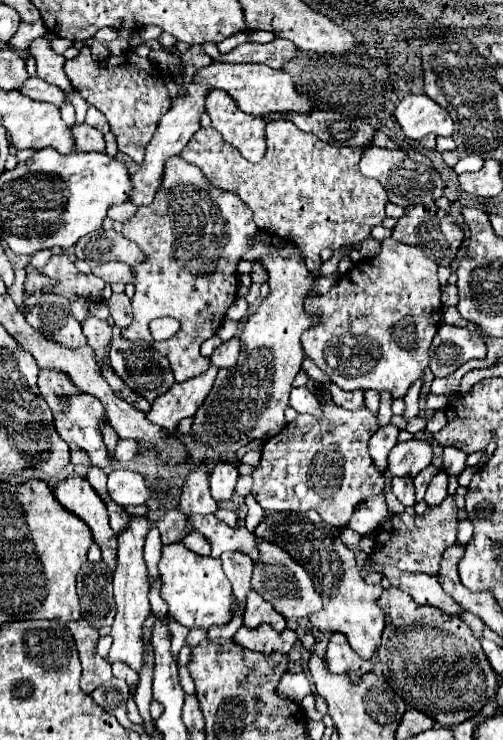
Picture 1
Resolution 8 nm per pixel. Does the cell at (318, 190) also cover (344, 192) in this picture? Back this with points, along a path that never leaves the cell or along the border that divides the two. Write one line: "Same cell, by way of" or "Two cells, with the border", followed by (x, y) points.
Same cell, by way of (336, 193), (342, 191)

